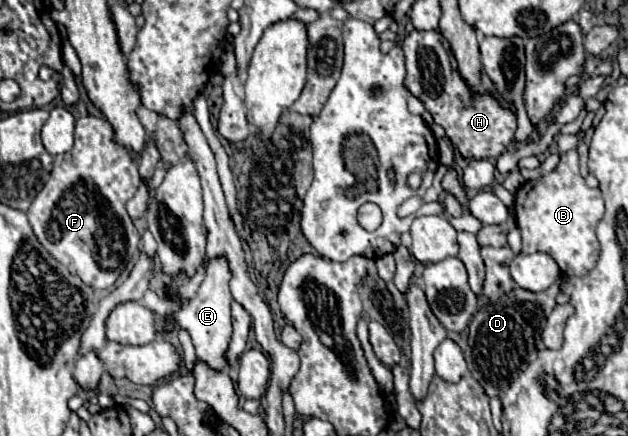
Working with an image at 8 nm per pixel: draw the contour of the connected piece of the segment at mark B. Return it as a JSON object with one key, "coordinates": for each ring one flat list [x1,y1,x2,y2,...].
{"coordinates":[[570,149,560,157,558,167,548,173,542,175,536,181,526,181,518,191,516,191,516,201,514,201,514,213,516,213,516,225,522,233,522,253,546,253,550,255,558,267,562,269,562,273,566,277,572,275,586,275,598,259,600,253,600,245,596,239,596,225,604,215,604,201,602,201,602,193,600,189,590,189,584,183,584,177,580,175,580,167,578,167,578,151]]}

